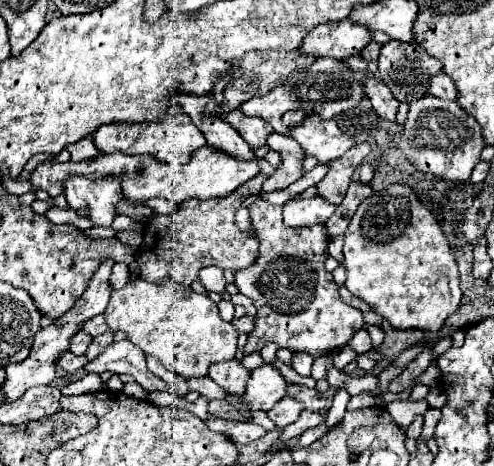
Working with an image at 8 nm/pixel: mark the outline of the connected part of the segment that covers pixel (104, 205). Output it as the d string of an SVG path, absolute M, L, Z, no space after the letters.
M70 176L64 184L64 196L68 204L78 210L82 206L90 208L90 220L94 226L110 226L114 220L114 208L120 200L120 182L118 178L86 178L86 176Z

